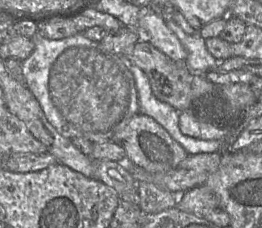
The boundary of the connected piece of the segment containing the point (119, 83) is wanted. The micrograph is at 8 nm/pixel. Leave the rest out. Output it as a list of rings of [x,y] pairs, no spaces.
[[[76,33],[60,40],[47,39],[41,35],[33,38],[35,47],[31,55],[21,61],[22,74],[25,85],[39,102],[47,120],[63,137],[70,140],[83,137],[92,143],[111,141],[115,128],[124,120],[141,113],[150,116],[159,123],[170,136],[178,142],[188,155],[199,153],[222,152],[222,143],[215,140],[204,140],[185,135],[179,127],[180,113],[171,105],[158,100],[151,89],[151,85],[144,71],[129,64],[124,57],[104,52],[99,43]]]

